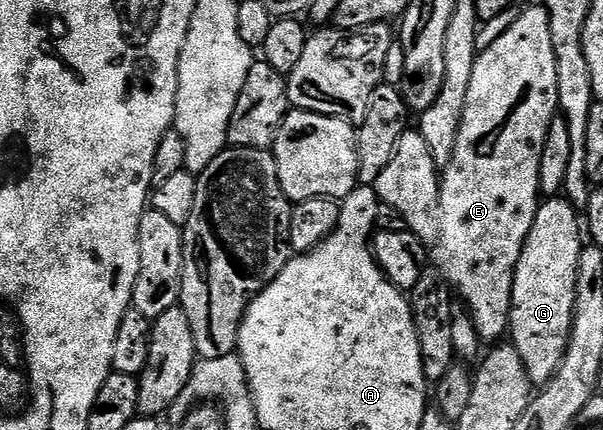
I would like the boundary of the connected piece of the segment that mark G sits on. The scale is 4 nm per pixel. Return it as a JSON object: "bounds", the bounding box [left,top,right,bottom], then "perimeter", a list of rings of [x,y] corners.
{"bounds":[509,195,583,387],"perimeter":[[[563,195],[548,196],[535,212],[533,227],[525,239],[521,259],[517,259],[511,292],[509,341],[521,355],[528,379],[539,387],[546,385],[548,378],[555,373],[571,333],[571,319],[575,314],[577,263],[583,246],[582,239],[579,239],[579,229],[581,233],[581,217],[571,202]]]}

